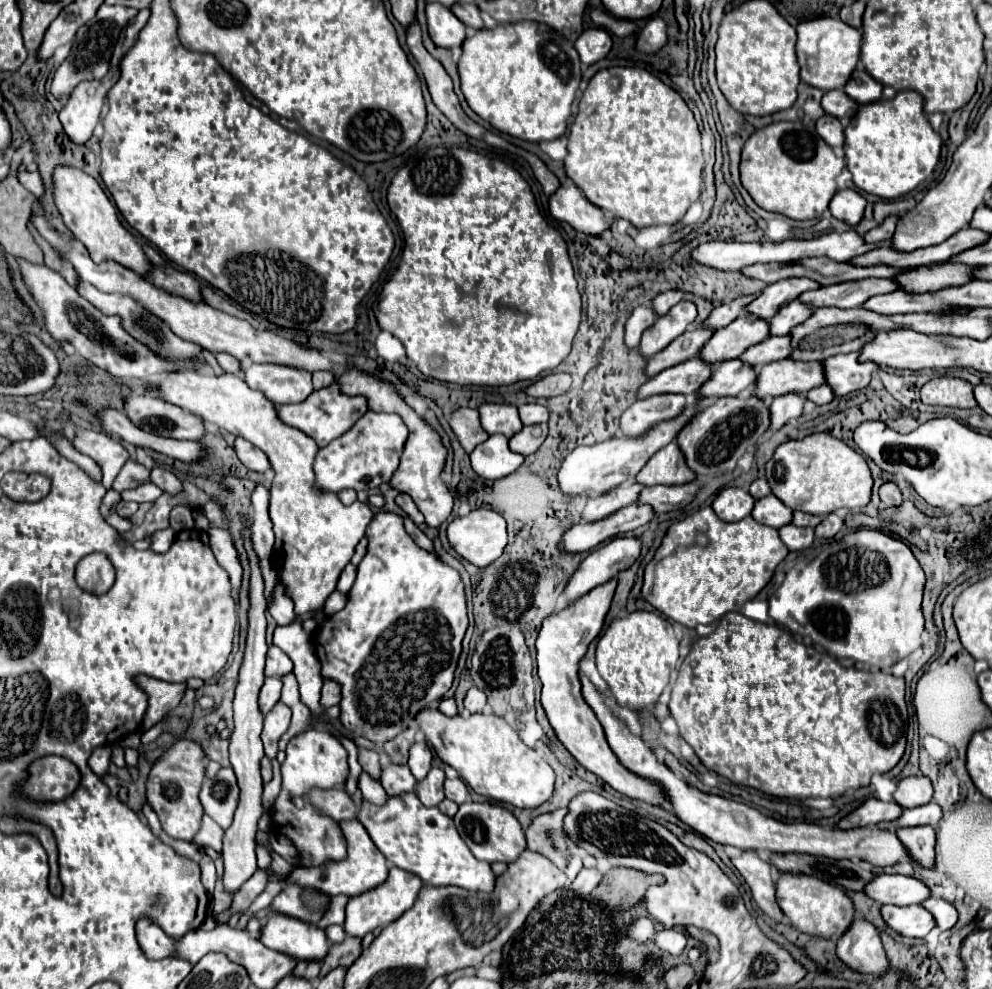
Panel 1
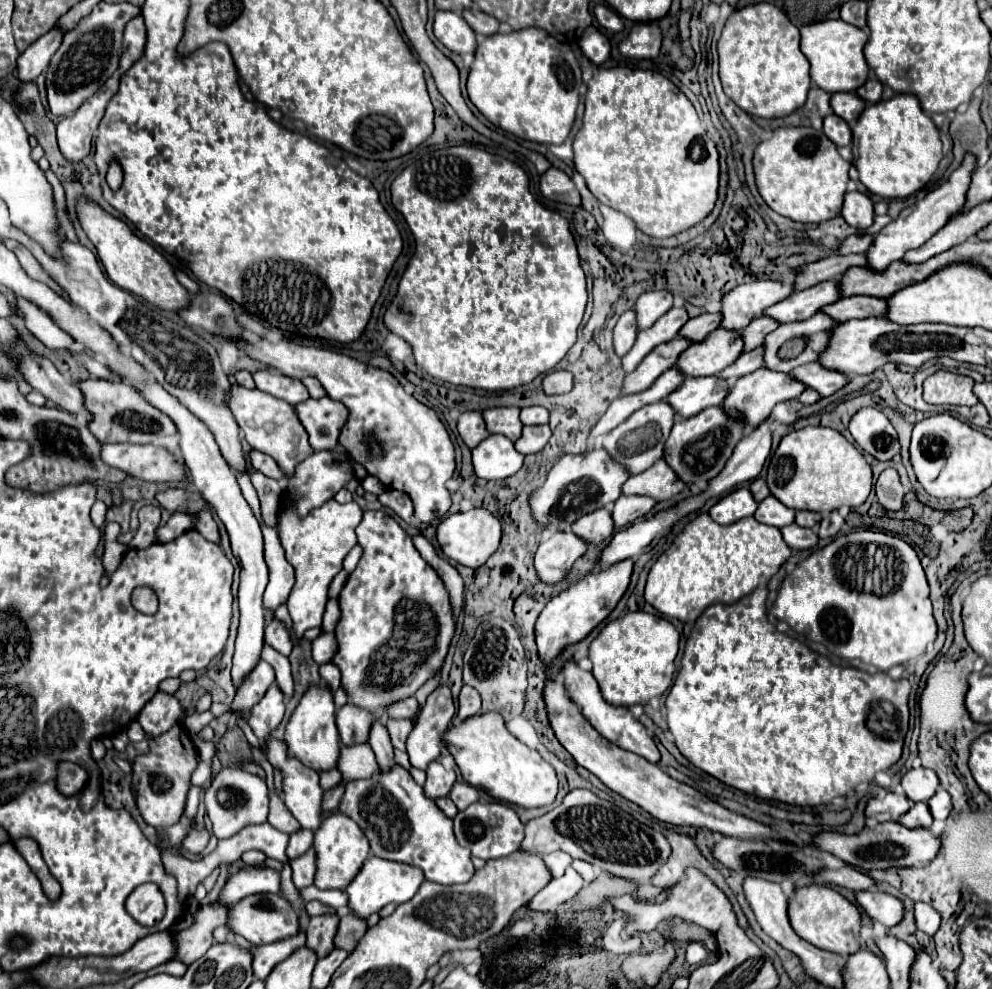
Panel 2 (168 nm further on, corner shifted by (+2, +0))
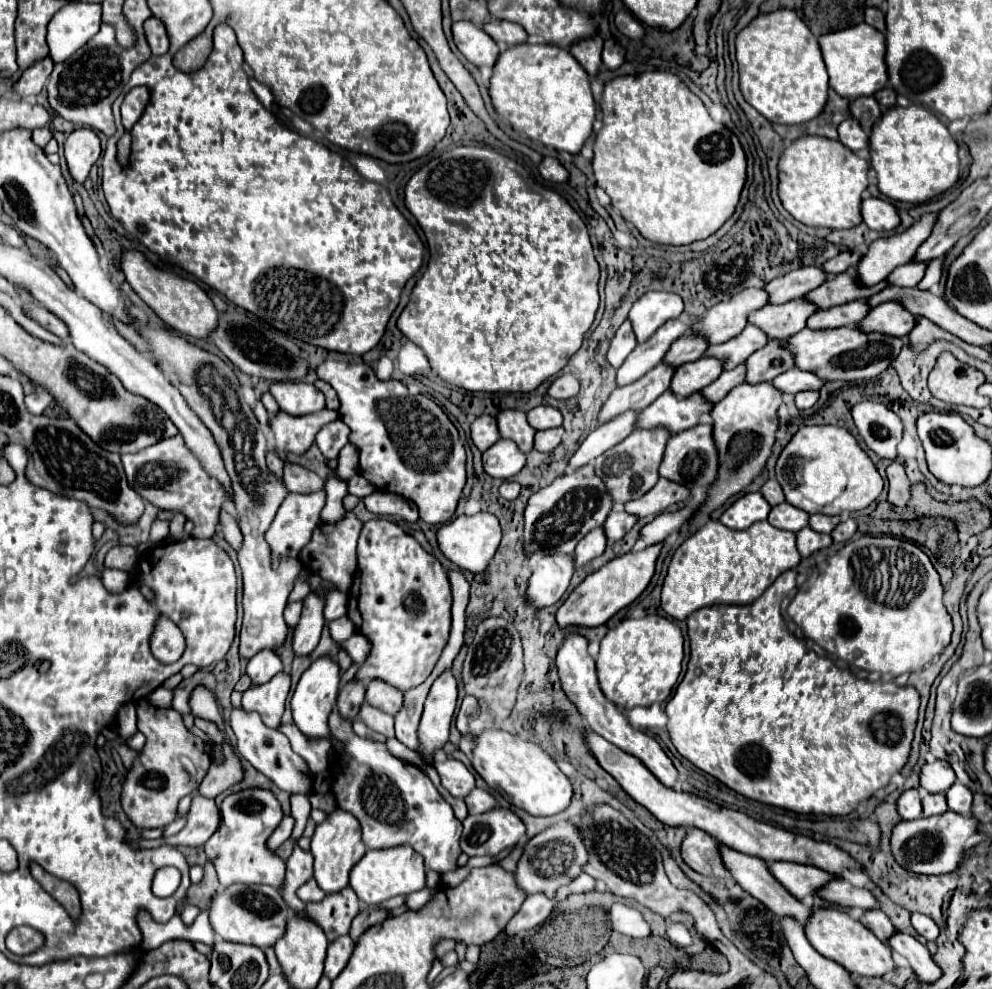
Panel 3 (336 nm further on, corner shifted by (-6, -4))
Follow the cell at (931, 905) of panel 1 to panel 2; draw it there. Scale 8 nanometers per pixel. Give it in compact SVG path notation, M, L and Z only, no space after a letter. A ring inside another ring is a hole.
M918 901L914 905L914 917L916 917L916 925L920 927L920 931L928 933L928 935L934 935L938 929L940 929L940 923L942 923L942 917L940 913L928 905L928 903L922 903Z

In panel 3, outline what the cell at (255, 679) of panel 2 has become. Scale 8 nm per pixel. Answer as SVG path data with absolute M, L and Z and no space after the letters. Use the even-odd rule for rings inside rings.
M274 649L258 651L246 665L246 673L250 675L252 683L266 683L266 679L272 679L272 675L280 671L282 671L282 661Z

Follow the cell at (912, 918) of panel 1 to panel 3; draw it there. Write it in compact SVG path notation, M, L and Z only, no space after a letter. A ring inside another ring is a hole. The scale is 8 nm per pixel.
M834 877L832 881L828 881L824 887L820 887L816 891L816 895L838 907L868 909L868 907L874 907L874 903L876 903L868 889L856 889L842 877Z

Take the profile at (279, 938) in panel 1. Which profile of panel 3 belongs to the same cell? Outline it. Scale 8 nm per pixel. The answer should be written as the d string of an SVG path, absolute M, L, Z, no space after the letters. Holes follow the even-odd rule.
M234 883L222 887L208 903L208 919L218 937L232 943L248 943L256 947L274 945L284 935L284 919L288 917L288 905L280 899L276 887L270 885L242 885Z

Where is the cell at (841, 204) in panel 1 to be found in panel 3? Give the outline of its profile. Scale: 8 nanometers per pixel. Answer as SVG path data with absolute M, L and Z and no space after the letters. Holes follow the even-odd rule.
M878 197L862 201L862 219L870 229L876 231L892 231L900 225L898 209L890 201Z

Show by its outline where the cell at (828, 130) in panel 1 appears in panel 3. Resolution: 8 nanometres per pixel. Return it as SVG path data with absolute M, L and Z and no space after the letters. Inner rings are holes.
M856 119L842 121L840 127L838 127L838 135L840 135L840 141L848 149L852 149L854 153L868 147L868 135L862 131L862 127L860 127L860 123Z

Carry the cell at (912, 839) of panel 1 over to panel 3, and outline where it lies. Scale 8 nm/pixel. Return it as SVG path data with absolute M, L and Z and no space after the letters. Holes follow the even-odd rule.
M928 793L922 799L922 807L924 807L924 815L940 815L948 809L946 805L946 793Z

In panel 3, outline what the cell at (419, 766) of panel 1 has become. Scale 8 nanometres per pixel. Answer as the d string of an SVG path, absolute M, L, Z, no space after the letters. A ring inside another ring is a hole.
M444 671L430 687L424 701L424 715L420 721L420 751L434 755L448 743L450 723L456 709L456 679L452 671Z

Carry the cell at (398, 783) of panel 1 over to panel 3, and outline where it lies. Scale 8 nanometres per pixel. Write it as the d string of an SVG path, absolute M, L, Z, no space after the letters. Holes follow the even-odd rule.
M362 703L360 705L360 711L358 711L358 717L374 731L386 735L386 737L394 737L394 717L368 705L368 703Z

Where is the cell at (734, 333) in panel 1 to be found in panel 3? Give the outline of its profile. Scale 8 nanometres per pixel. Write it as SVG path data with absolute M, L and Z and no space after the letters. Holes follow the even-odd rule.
M700 357L698 361L692 361L674 373L670 391L676 397L690 397L702 391L702 387L710 385L720 373L722 373L722 363L718 359Z

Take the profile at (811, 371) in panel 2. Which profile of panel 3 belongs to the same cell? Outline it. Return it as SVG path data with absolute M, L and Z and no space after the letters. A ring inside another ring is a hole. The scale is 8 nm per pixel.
M790 369L790 371L784 371L784 373L780 373L778 377L774 377L774 379L772 379L772 385L774 385L780 393L796 395L796 393L806 391L806 389L818 391L818 389L824 385L824 381L818 379L816 375L812 375L810 371Z

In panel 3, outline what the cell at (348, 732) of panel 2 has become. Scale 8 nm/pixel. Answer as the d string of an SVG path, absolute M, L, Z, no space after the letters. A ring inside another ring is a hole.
M352 679L344 687L340 687L336 697L336 709L346 715L346 719L356 719L356 711L364 701L364 681Z

